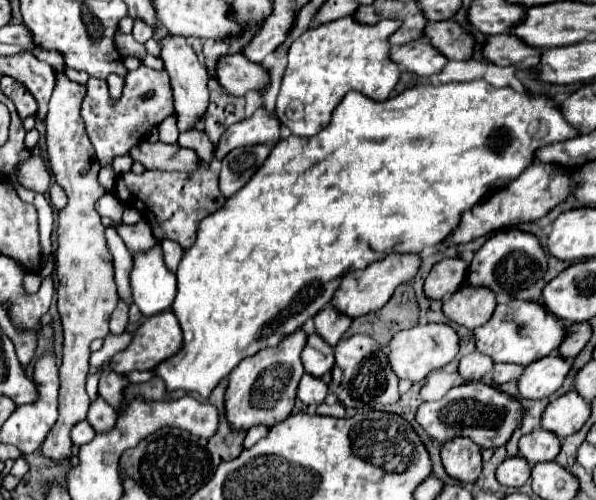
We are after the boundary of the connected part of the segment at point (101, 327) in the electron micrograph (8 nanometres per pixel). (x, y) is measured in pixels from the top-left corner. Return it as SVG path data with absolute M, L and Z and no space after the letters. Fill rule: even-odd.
M58 74L46 116L46 148L54 180L66 190L68 204L58 212L58 250L56 250L56 304L62 322L62 364L60 364L60 408L58 420L48 432L42 454L54 462L70 460L72 440L70 430L74 424L86 420L90 398L86 394L86 374L90 344L96 338L108 334L108 320L114 312L120 296L114 284L114 264L112 254L106 244L104 226L94 204L106 194L98 182L96 154L92 142L88 140L84 120L80 116L80 104L84 100L86 86L72 82L66 74Z

